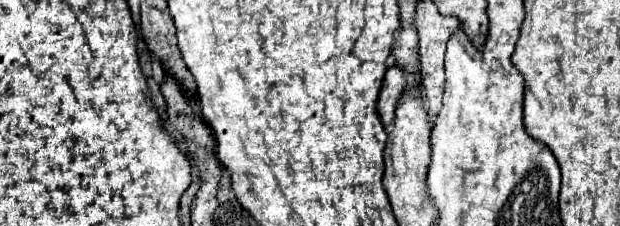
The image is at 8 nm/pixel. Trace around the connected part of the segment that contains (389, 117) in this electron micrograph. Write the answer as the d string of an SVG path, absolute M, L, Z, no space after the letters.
M394 65L386 71L384 85L382 85L382 91L378 97L378 115L384 125L390 125L394 121L394 109L396 109L396 103L398 103L402 91L406 89L406 85L408 85L406 75L398 65Z

